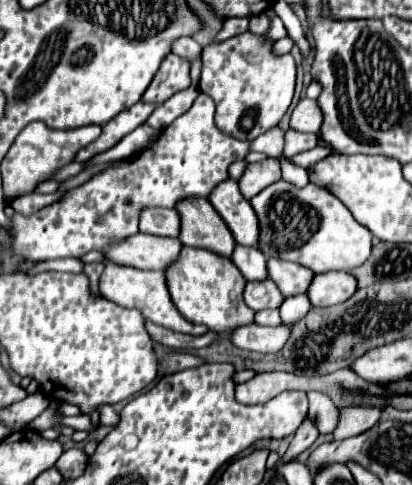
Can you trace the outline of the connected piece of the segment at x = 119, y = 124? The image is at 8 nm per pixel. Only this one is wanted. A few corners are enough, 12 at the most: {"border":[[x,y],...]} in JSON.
{"border":[[135,103],[103,125],[97,141],[75,155],[85,163],[145,123],[155,105]]}

